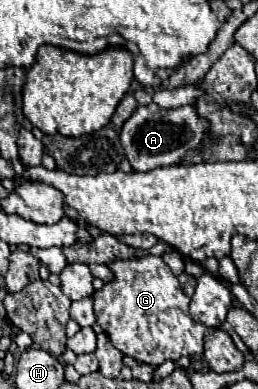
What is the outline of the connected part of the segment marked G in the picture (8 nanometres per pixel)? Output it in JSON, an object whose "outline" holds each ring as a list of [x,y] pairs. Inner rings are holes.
{"outline":[[[148,255],[142,259],[116,259],[108,263],[108,267],[114,273],[114,281],[106,283],[92,297],[96,321],[112,339],[116,349],[136,361],[156,367],[168,359],[176,361],[184,355],[202,359],[204,337],[210,329],[192,321],[188,311],[190,297],[184,295],[176,275],[160,257]]]}

